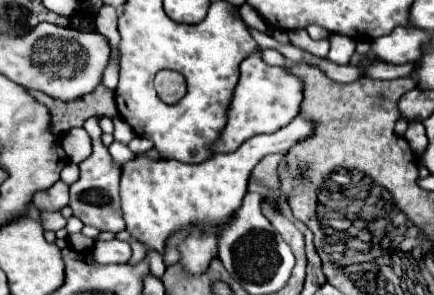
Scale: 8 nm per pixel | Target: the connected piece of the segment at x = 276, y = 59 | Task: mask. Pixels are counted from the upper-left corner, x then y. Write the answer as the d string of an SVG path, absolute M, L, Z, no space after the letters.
M265 49L265 51L261 51L261 59L263 59L265 63L269 63L269 65L285 65L283 55L281 55L279 51L275 51L275 49Z

